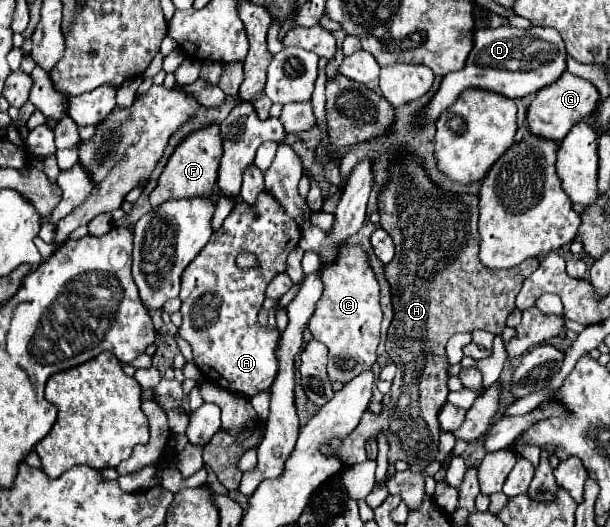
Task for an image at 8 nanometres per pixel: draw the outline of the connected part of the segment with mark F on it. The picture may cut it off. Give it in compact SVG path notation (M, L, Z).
M213 124L205 130L199 130L185 138L169 158L157 188L151 192L149 202L153 208L161 206L167 200L179 200L179 198L195 198L195 196L213 196L215 194L215 182L217 182L217 168L221 160L221 136L219 126Z

